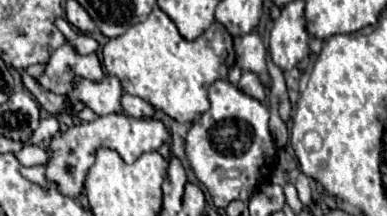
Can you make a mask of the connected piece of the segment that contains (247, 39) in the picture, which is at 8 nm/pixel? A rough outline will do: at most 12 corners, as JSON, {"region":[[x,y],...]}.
{"region":[[258,31],[234,39],[238,65],[268,83],[266,49]]}

